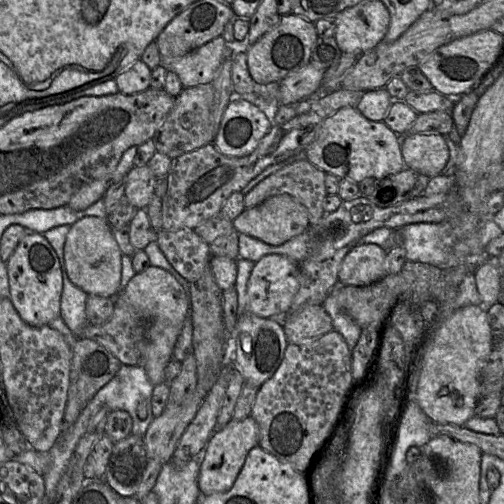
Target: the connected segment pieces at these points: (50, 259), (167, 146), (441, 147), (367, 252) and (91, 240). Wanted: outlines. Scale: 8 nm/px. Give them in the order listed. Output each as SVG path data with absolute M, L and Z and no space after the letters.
M30 231L6 262L10 300L21 319L33 327L48 325L60 316L63 278L58 256L41 233Z
M212 82L183 88L181 93L175 98L171 111L152 137L156 151L173 159L212 143L214 141L213 118L210 110L213 98Z
M437 132L402 135L401 152L406 167L429 179L441 174L449 158L444 135Z
M377 244L354 246L343 258L338 272L341 286L368 286L386 275L387 252Z
M85 216L70 226L64 244L64 260L71 282L88 295L113 297L121 280L122 253L105 219Z

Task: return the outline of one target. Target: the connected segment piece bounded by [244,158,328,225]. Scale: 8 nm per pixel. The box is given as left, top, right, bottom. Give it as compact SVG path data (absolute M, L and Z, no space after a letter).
M307 158L295 160L277 172L267 176L250 190L244 197L244 206L245 208L250 208L272 196L289 194L307 208L310 225L316 225L325 215L324 199L328 195L325 186L325 175L325 171L312 164Z

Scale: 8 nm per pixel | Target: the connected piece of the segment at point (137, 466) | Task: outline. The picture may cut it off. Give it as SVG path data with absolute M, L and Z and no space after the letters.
M130 434L114 444L104 482L119 496L134 497L146 462L144 437Z

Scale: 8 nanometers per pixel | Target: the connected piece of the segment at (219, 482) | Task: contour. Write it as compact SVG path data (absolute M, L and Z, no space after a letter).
M248 416L243 420L231 420L221 430L214 431L208 441L205 457L200 467L198 486L203 495L228 492L235 483L248 453L259 445L260 429L257 422Z

